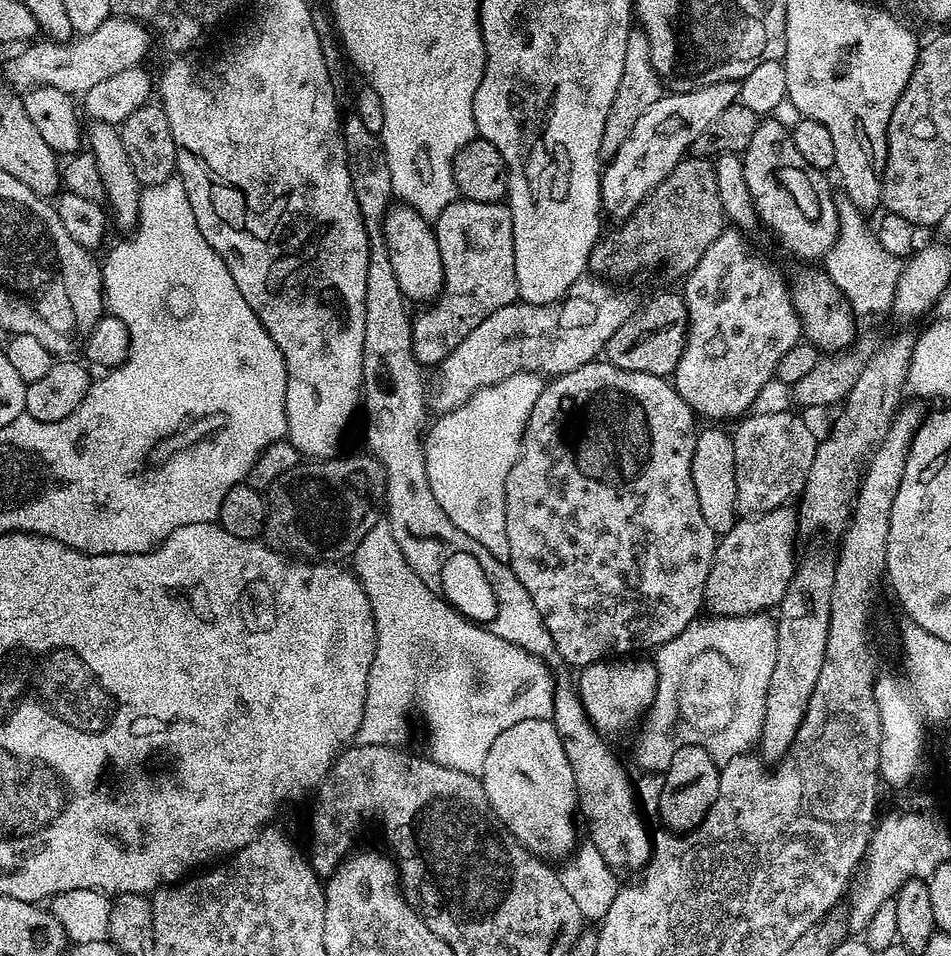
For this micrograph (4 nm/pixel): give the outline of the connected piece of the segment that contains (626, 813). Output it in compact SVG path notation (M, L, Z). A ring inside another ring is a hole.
M560 677L553 687L551 720L563 742L564 752L575 774L577 803L580 814L588 818L589 841L602 852L611 870L643 869L654 854L654 842L645 824L636 814L634 790L625 768L602 740L601 733L589 722L581 706L575 685Z

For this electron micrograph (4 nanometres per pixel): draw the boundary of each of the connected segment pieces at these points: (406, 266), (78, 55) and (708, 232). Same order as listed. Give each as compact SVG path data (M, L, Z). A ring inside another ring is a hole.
M400 202L389 207L384 215L384 245L390 258L390 266L394 266L394 278L400 283L400 294L405 301L435 301L444 284L442 260L438 254L438 242L433 225L420 213L415 212L407 204Z
M113 15L102 26L98 26L98 30L88 36L80 36L75 42L67 44L41 39L41 44L31 43L28 46L30 48L18 53L9 62L7 83L16 90L28 90L33 86L54 86L69 94L85 94L103 79L143 61L143 56L148 52L147 31L149 29L139 20Z
M681 159L676 163L672 167L672 172L665 176L664 180L637 205L632 215L617 227L620 228L617 232L597 239L592 245L592 252L588 255L588 268L596 271L593 273L597 277L620 282L623 276L632 276L643 268L656 268L659 264L665 264L674 275L684 278L694 270L694 266L698 266L702 254L716 241L720 233L725 231L726 217L720 201L715 167L707 159L691 159Z

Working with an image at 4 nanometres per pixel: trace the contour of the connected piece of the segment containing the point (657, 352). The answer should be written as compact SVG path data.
M660 292L652 296L641 308L637 307L618 330L614 330L611 338L604 343L603 359L616 368L627 372L641 372L651 376L671 377L676 371L676 363L682 358L684 344L688 341L688 307L684 304L683 295L676 292Z

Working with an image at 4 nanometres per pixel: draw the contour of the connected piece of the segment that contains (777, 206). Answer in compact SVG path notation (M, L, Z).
M764 118L757 123L742 159L744 181L759 219L763 223L765 220L784 239L790 251L808 260L819 256L821 259L831 250L838 226L834 195L828 190L828 180L824 177L827 175L809 166L806 158L798 154L791 131L776 118Z

